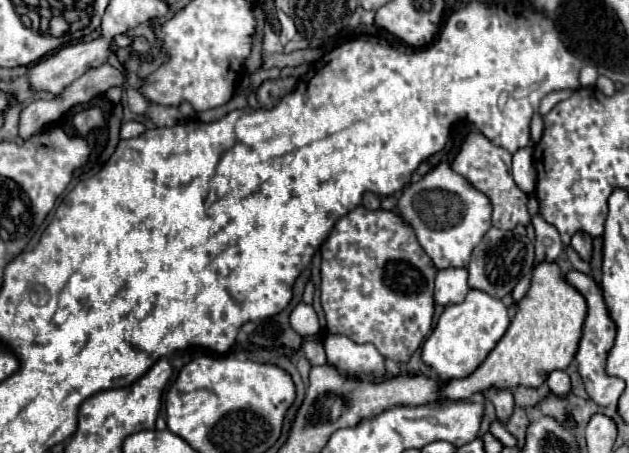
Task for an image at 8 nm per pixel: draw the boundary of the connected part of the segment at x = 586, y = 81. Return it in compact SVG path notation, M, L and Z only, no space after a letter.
M591 65L583 67L583 69L581 69L581 85L583 85L583 87L593 87L595 81L597 81L597 69L591 67Z

